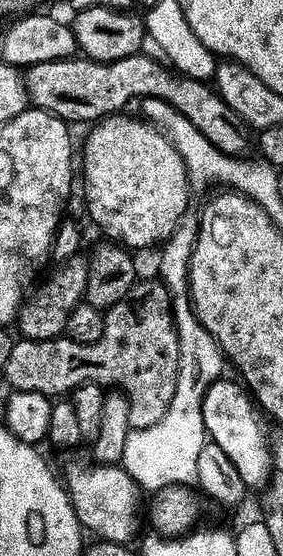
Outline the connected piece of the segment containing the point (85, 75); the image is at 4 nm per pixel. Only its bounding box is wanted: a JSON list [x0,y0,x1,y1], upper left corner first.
[25,55,248,158]

